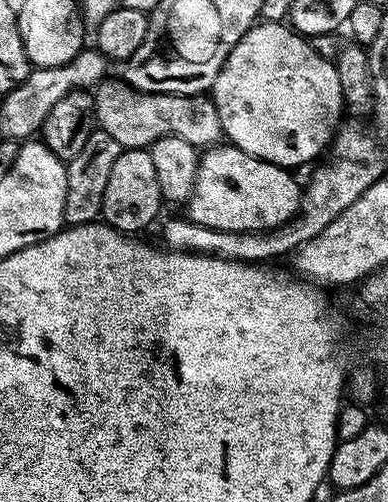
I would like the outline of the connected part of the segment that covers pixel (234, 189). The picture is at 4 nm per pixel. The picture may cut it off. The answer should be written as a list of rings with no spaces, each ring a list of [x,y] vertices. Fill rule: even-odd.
[[[232,144],[210,146],[198,157],[193,194],[184,203],[183,210],[190,222],[203,224],[203,228],[215,228],[227,232],[251,232],[252,230],[274,230],[284,222],[290,222],[301,207],[303,186],[292,178],[284,166],[276,166],[267,160],[253,158]]]

